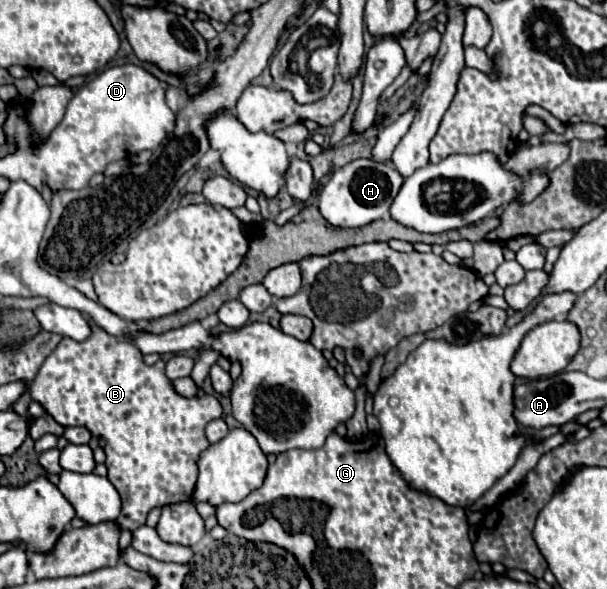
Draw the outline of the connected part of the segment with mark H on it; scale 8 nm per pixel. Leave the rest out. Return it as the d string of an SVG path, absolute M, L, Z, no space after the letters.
M360 158L354 162L348 162L346 166L338 168L330 180L324 184L320 198L318 198L318 210L320 214L334 226L344 228L360 228L364 224L370 224L372 220L384 218L390 210L392 200L400 192L404 184L404 178L396 172L390 164L380 164L368 158Z

